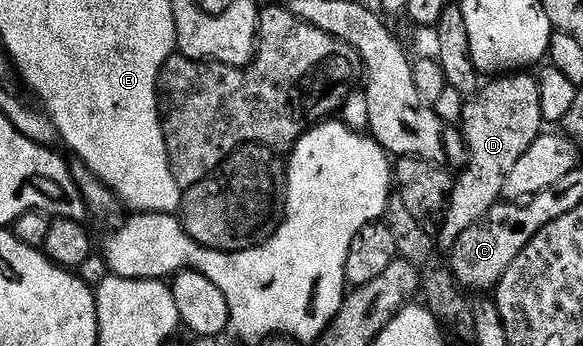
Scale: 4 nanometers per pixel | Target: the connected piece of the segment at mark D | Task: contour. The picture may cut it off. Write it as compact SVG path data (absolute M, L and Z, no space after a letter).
M514 71L486 80L466 100L459 132L465 136L463 144L467 150L467 160L456 174L453 192L449 194L449 204L445 206L440 222L441 241L445 247L452 247L459 235L471 227L471 223L475 223L490 207L502 200L503 183L511 167L523 159L523 151L527 151L527 147L531 147L531 143L541 136L543 122L536 76L529 71Z

